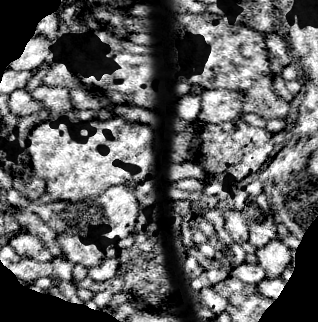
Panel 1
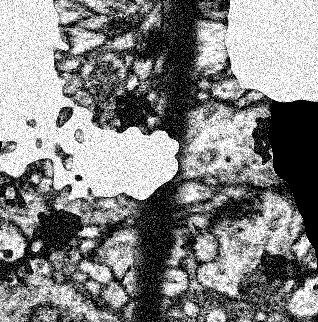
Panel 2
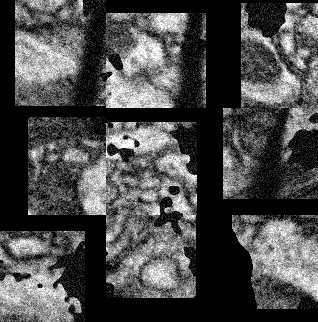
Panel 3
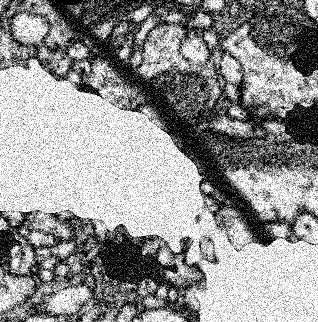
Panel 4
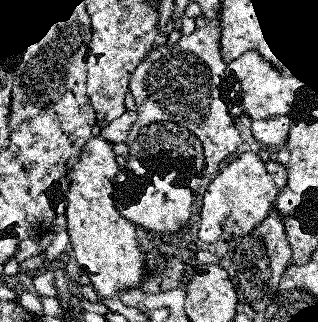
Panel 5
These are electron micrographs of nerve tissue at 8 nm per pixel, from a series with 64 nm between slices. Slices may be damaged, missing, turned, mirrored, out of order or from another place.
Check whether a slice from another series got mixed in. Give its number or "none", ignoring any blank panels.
5

